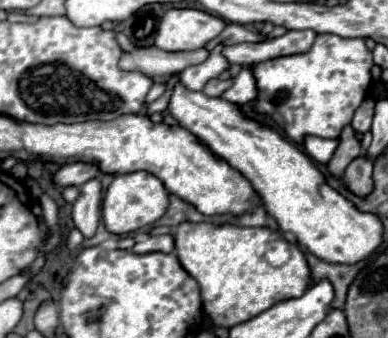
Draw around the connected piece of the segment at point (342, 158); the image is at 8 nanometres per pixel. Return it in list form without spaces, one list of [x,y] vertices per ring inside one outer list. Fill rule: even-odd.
[[[348,124],[348,126],[340,132],[338,148],[336,148],[332,160],[328,162],[328,170],[330,170],[330,174],[334,174],[334,176],[342,176],[344,170],[346,170],[346,166],[348,166],[354,158],[358,158],[360,154],[362,154],[362,150],[360,150],[360,142],[358,142],[358,138],[356,138],[356,134],[354,134],[354,128]]]

